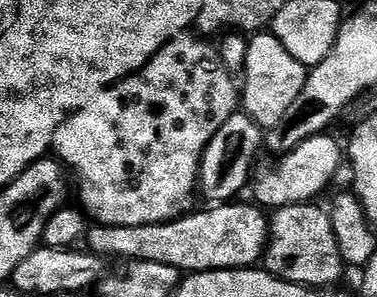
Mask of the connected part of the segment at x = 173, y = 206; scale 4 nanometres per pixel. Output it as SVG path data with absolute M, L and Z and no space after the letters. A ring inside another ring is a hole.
M193 33L177 35L170 43L163 45L163 49L159 49L159 53L155 53L151 57L151 61L147 61L147 65L143 65L143 69L139 69L133 75L128 75L120 83L114 83L98 90L101 92L97 96L94 94L88 100L90 103L82 111L75 112L70 119L63 120L54 129L54 152L52 151L52 154L75 176L76 190L77 187L81 190L82 204L80 203L80 206L94 224L123 225L124 227L127 225L155 225L180 219L182 215L190 214L194 210L195 204L193 204L192 195L195 195L195 190L199 185L197 174L201 168L201 154L207 149L211 137L215 137L215 133L219 133L219 128L227 122L227 117L238 114L239 108L242 106L241 87L238 80L237 83L233 80L236 79L234 72L223 66L218 48L214 44L212 47L209 43L212 42L208 38L198 37Z

